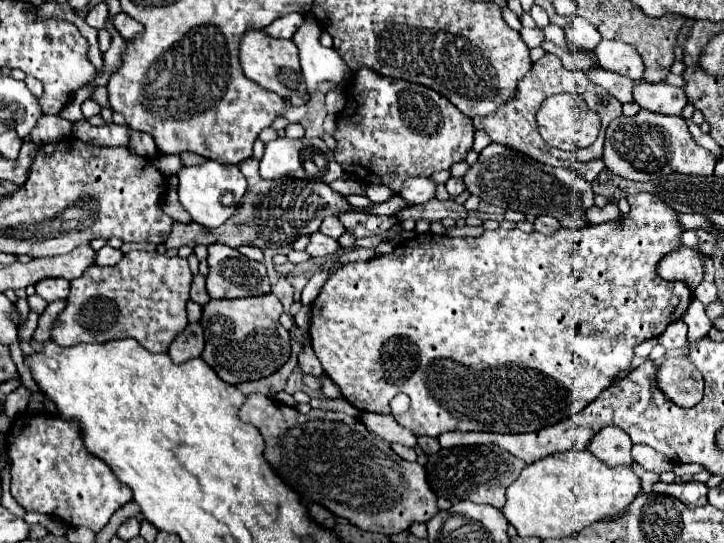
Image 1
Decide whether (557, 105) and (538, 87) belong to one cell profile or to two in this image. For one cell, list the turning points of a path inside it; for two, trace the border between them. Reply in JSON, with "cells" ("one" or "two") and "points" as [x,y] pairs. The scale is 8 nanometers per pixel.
{"cells":"two","points":[[571,154],[545,143],[538,130],[538,110],[545,99],[550,98],[551,95],[563,93],[580,95],[591,106]]}

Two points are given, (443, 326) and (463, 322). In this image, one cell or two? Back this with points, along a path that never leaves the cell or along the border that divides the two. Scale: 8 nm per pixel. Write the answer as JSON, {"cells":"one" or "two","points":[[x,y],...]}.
{"cells":"one","points":[[453,327]]}

